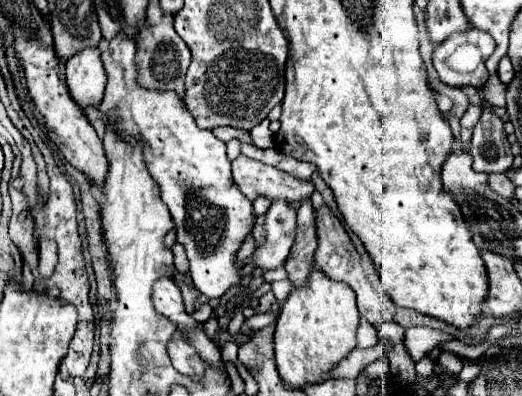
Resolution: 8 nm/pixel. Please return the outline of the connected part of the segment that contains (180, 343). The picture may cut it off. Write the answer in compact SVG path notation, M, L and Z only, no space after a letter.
M179 331L175 333L175 337L169 343L169 357L173 361L173 367L183 375L199 377L203 373L203 361L199 357L199 353L187 341L183 341Z

